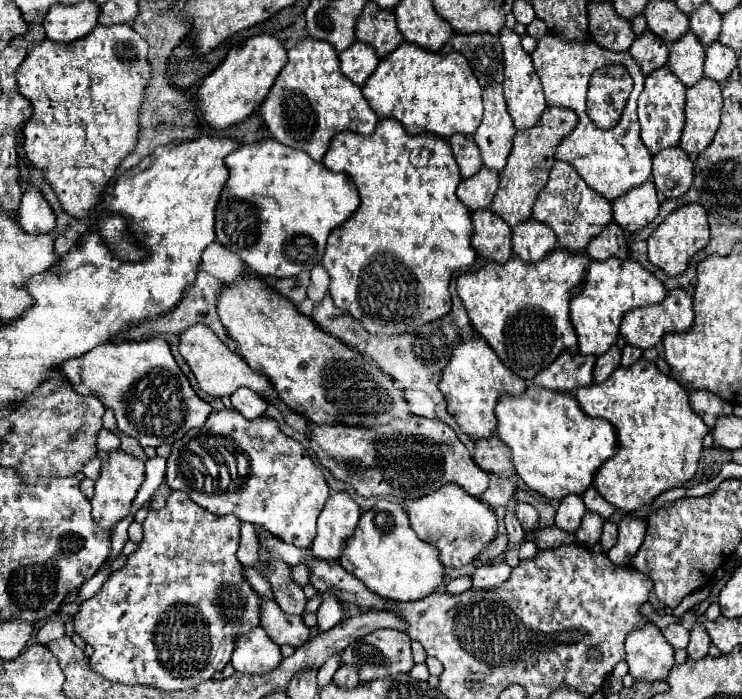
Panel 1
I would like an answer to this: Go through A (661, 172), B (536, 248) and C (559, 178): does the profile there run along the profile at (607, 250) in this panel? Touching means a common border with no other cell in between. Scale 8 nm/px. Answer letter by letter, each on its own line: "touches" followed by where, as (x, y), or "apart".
A: apart
B: apart
C: touches (596, 235)

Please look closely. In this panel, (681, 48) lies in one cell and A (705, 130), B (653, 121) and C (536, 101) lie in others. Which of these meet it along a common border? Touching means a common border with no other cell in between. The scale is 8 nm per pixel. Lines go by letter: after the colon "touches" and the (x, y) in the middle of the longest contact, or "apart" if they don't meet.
A: touches (695, 83)
B: touches (676, 76)
C: apart

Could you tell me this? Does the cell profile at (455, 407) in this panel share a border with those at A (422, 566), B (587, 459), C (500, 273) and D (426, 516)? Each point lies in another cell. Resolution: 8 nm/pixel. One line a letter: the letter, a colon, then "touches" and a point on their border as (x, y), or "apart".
A: apart
B: touches (498, 401)
C: touches (501, 359)
D: apart

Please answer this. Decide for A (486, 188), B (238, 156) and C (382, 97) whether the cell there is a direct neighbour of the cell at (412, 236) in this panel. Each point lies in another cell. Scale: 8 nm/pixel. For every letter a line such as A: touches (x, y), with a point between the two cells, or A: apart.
A: touches (460, 199)
B: touches (351, 214)
C: touches (410, 133)

